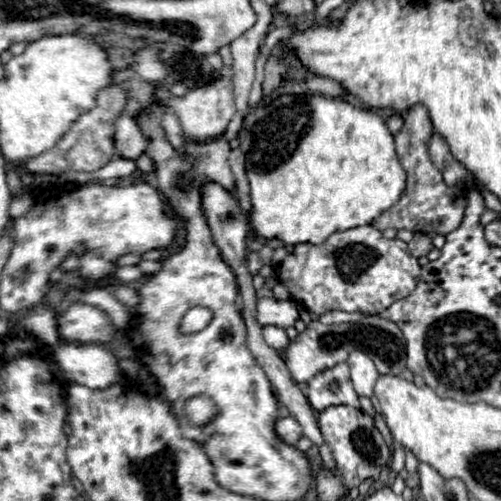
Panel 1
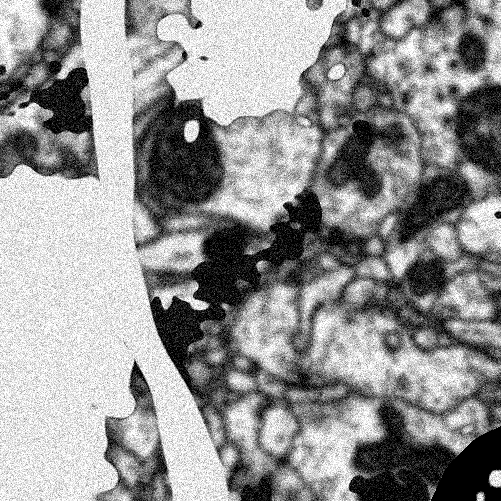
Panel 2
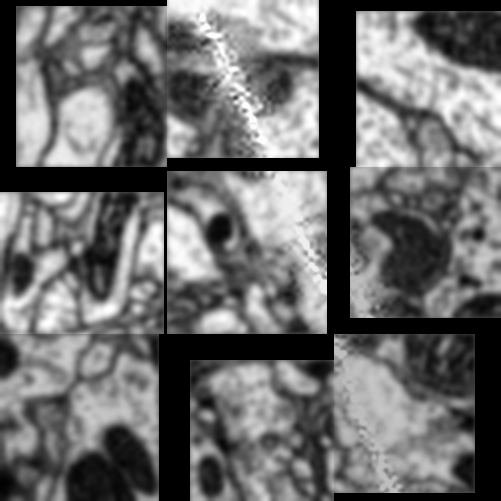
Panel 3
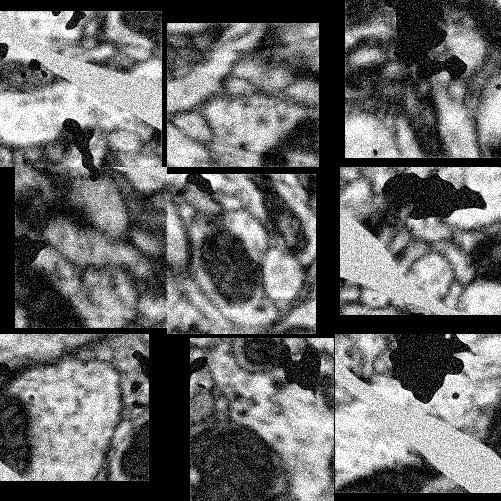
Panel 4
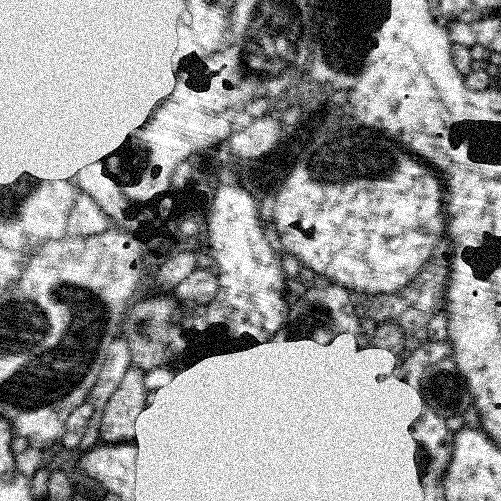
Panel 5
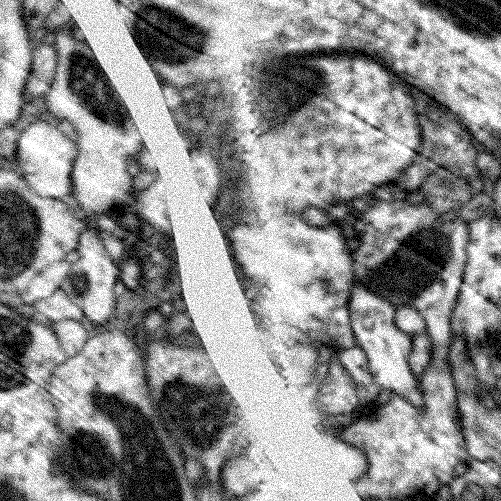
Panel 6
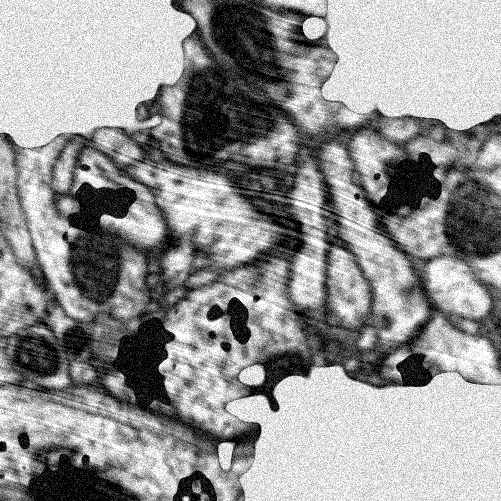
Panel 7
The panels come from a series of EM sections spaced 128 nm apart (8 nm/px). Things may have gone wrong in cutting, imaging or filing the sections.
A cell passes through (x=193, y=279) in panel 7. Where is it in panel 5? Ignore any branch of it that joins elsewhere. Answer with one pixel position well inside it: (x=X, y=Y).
(x=291, y=266)

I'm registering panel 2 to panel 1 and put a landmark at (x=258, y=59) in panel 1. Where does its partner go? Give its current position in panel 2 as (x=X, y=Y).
(x=74, y=139)

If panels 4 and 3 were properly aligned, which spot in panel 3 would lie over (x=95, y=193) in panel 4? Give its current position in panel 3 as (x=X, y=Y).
(x=296, y=495)

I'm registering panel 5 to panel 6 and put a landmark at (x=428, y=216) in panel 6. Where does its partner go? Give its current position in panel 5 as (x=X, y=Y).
(x=365, y=342)

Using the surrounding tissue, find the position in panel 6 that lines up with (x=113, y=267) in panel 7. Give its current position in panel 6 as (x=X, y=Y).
(x=401, y=256)

